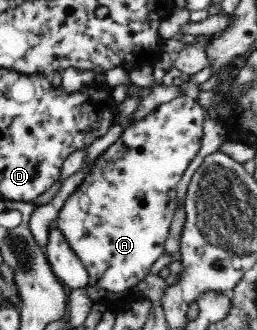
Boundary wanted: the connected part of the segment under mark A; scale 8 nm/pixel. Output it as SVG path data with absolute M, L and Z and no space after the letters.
M183 95L169 101L169 103L159 105L159 107L150 112L145 119L135 121L135 123L131 123L129 127L125 127L121 136L95 160L95 165L93 165L91 171L85 175L83 183L75 189L75 193L71 193L71 195L67 197L67 201L65 201L60 209L55 222L59 230L63 232L63 236L71 246L71 249L75 252L75 255L77 255L81 263L85 266L89 276L89 286L104 289L108 293L119 293L123 295L123 293L133 289L137 283L141 283L141 281L148 276L151 265L163 255L165 240L167 239L170 223L177 207L177 200L175 199L175 197L177 197L177 185L179 185L183 173L187 171L187 166L197 153L199 153L199 149L201 149L203 123L205 123L205 110L203 110L203 107L199 105L197 100L190 96Z

